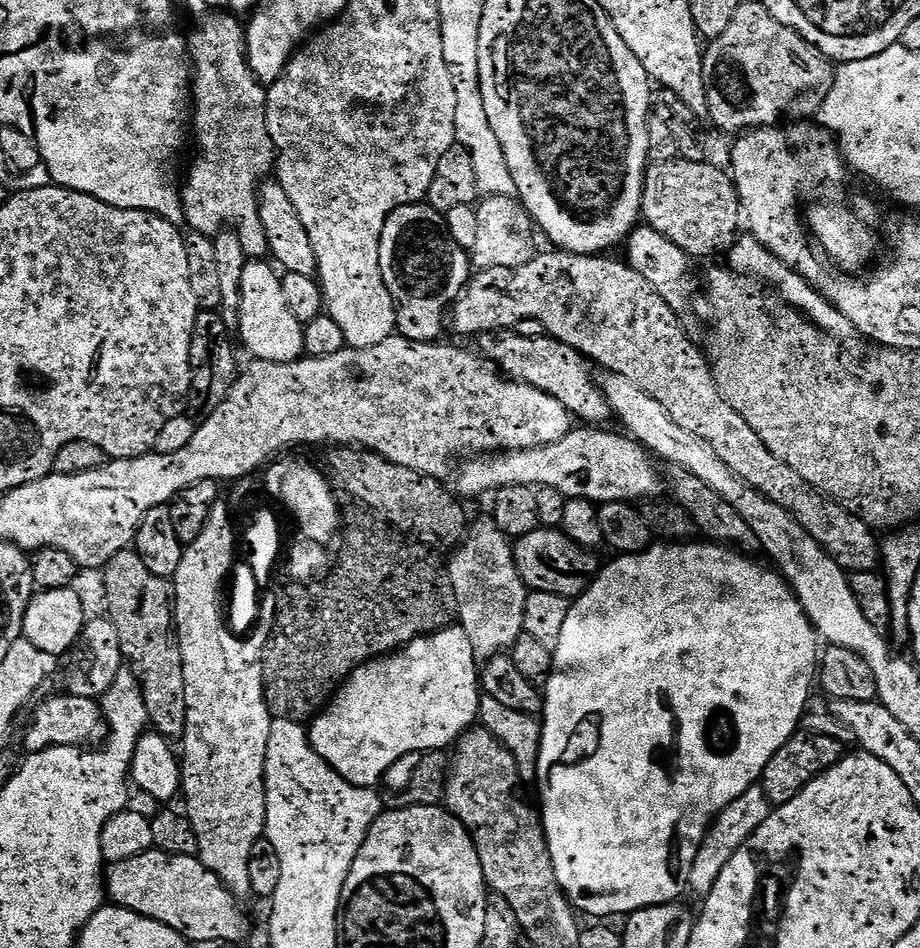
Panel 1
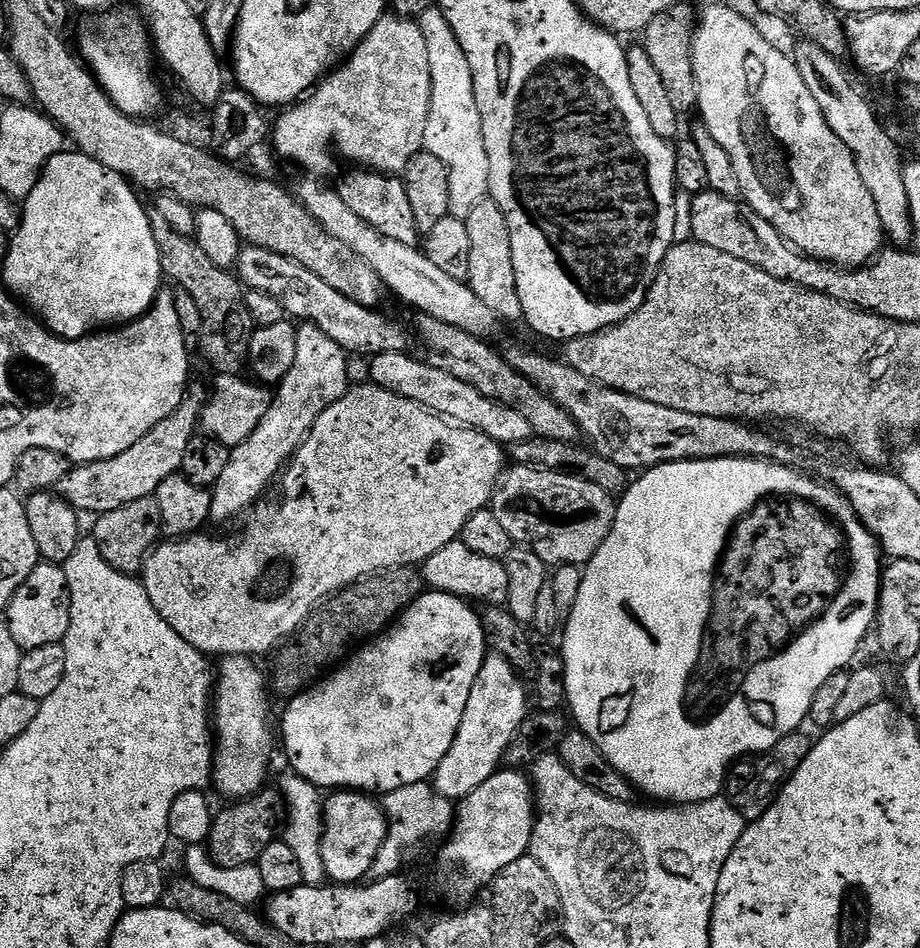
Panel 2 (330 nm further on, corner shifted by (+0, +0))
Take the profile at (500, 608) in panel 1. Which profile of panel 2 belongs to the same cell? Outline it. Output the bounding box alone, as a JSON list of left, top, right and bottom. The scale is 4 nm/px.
[434,654,530,802]

